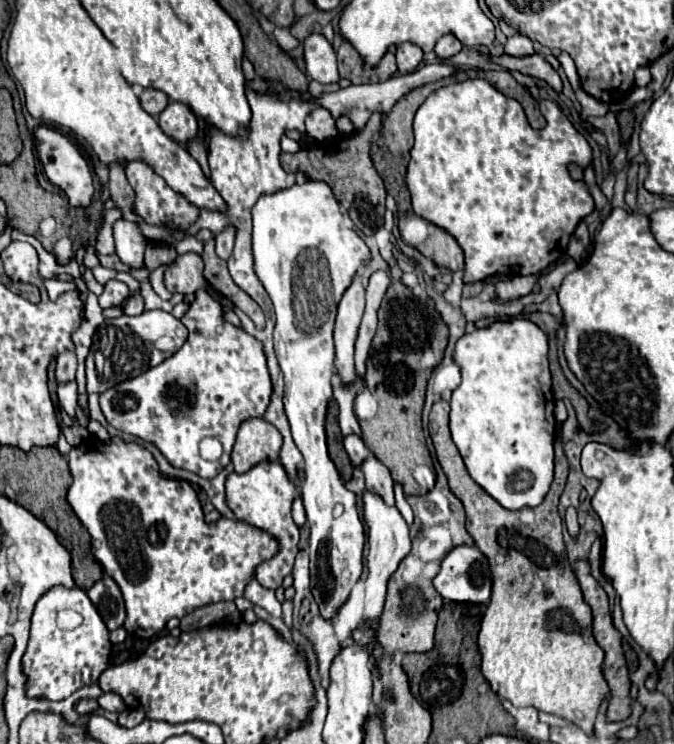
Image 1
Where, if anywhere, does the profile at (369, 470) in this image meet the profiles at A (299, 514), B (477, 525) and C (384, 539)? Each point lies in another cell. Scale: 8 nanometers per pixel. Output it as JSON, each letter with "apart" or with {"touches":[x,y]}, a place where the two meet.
{"A":"apart","B":"apart","C":{"touches":[380,496]}}

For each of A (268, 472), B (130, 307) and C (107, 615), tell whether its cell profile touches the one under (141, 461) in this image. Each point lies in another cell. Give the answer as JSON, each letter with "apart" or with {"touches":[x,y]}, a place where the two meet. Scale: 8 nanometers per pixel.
{"A":{"touches":[268,534]},"B":"apart","C":{"touches":[121,593]}}

